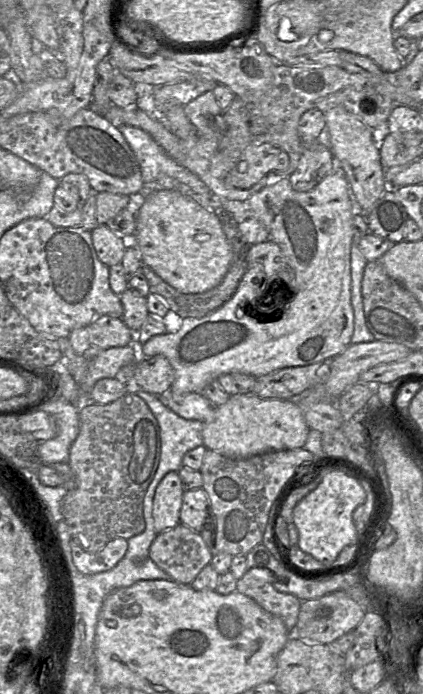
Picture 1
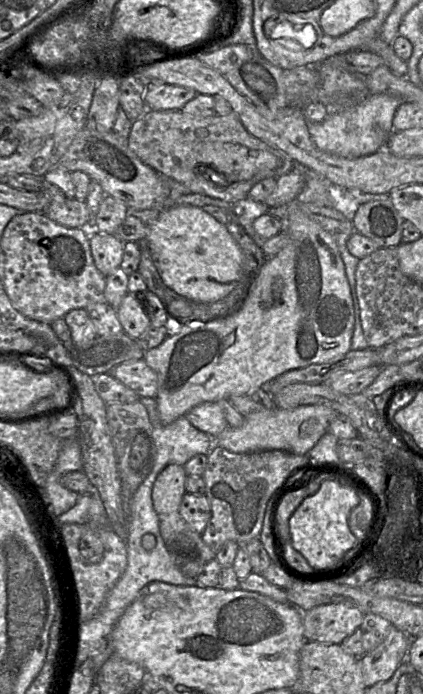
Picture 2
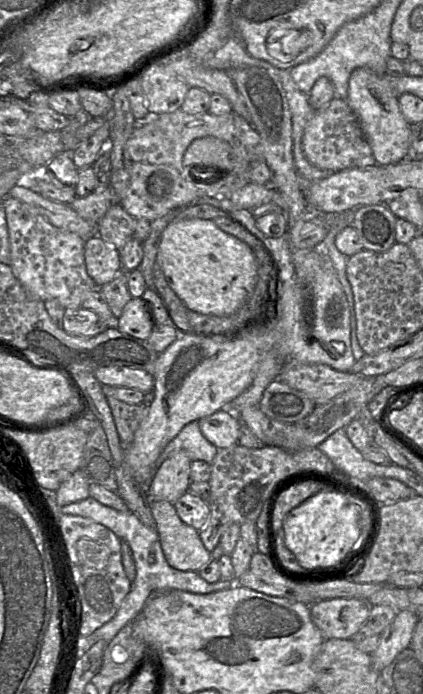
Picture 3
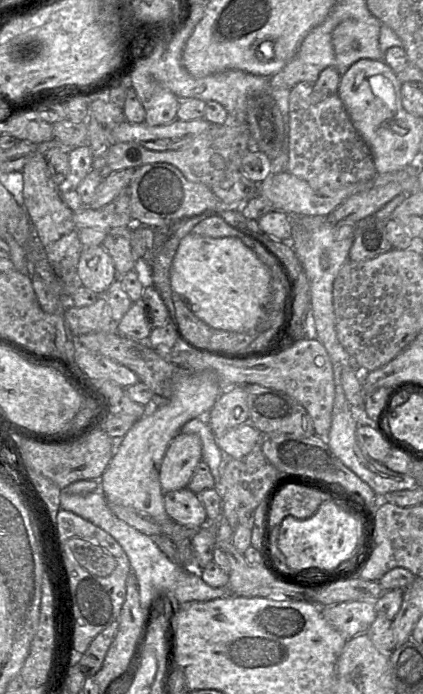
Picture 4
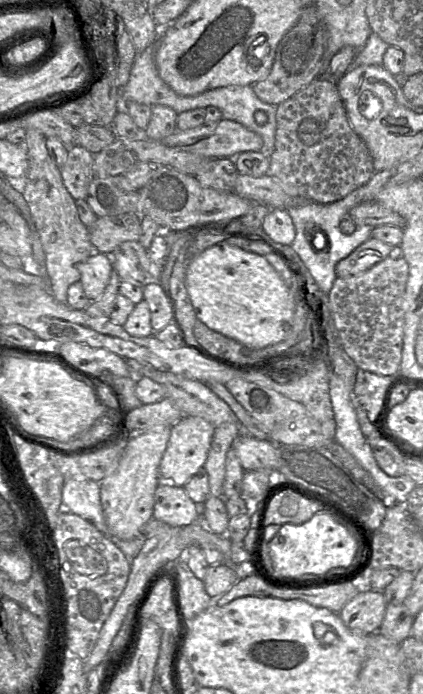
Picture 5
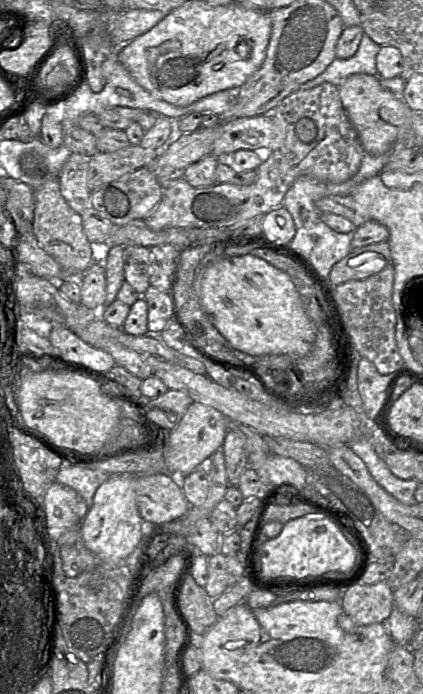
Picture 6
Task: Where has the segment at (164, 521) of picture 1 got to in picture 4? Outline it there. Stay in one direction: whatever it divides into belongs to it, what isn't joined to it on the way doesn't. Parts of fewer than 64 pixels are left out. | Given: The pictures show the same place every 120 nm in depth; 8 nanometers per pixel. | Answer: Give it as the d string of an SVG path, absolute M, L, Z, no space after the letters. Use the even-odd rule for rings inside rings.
M178 433L170 442L160 466L163 492L187 488L202 461L202 443L198 435Z

